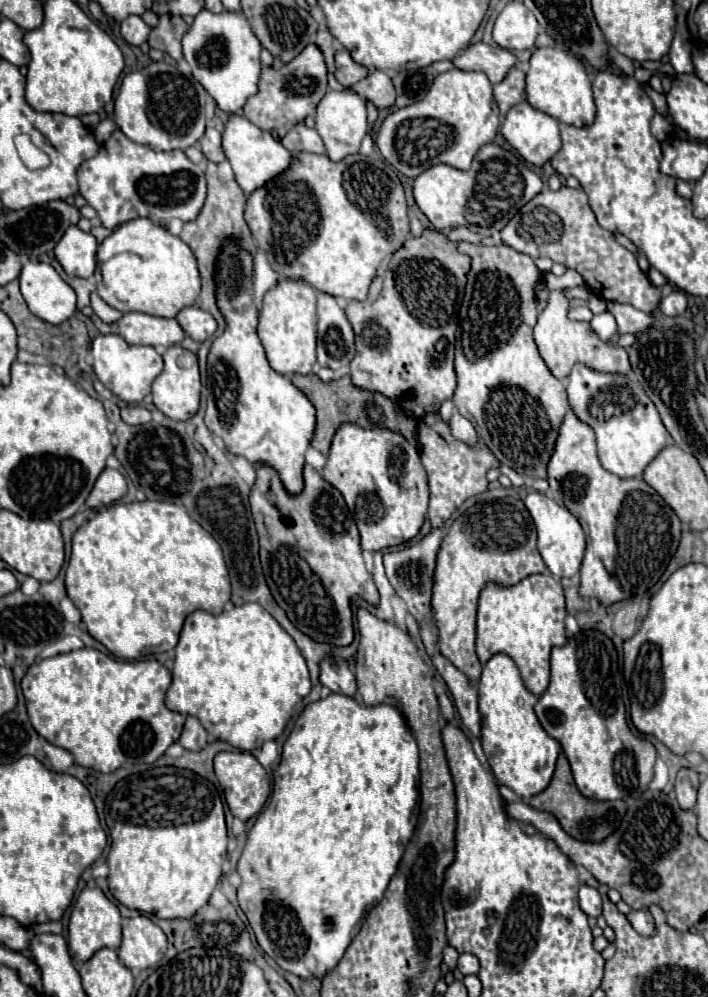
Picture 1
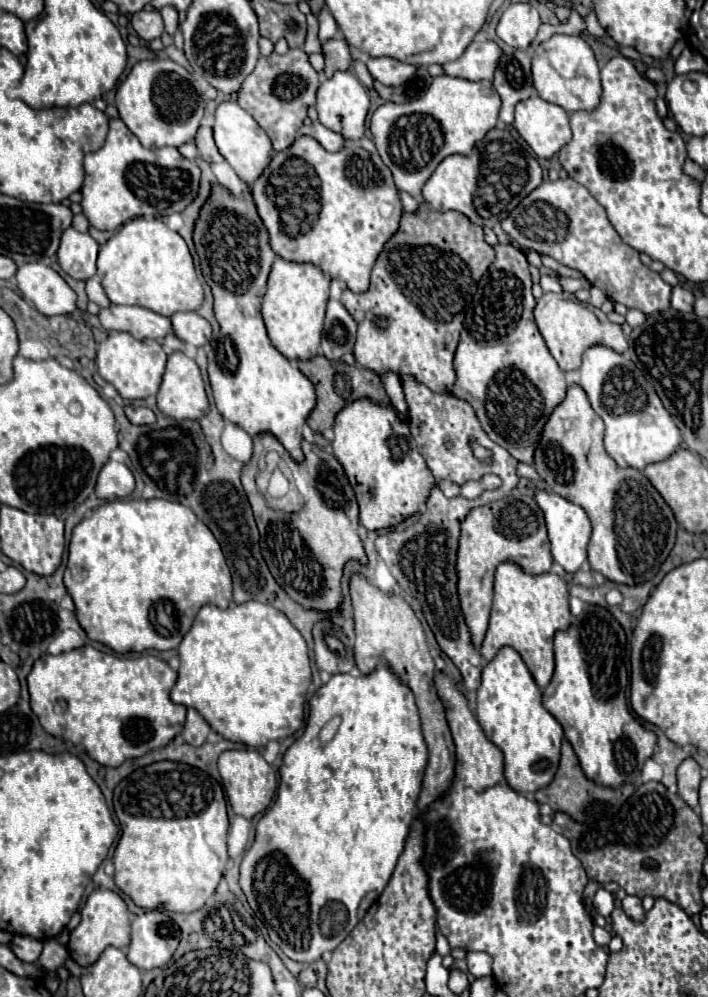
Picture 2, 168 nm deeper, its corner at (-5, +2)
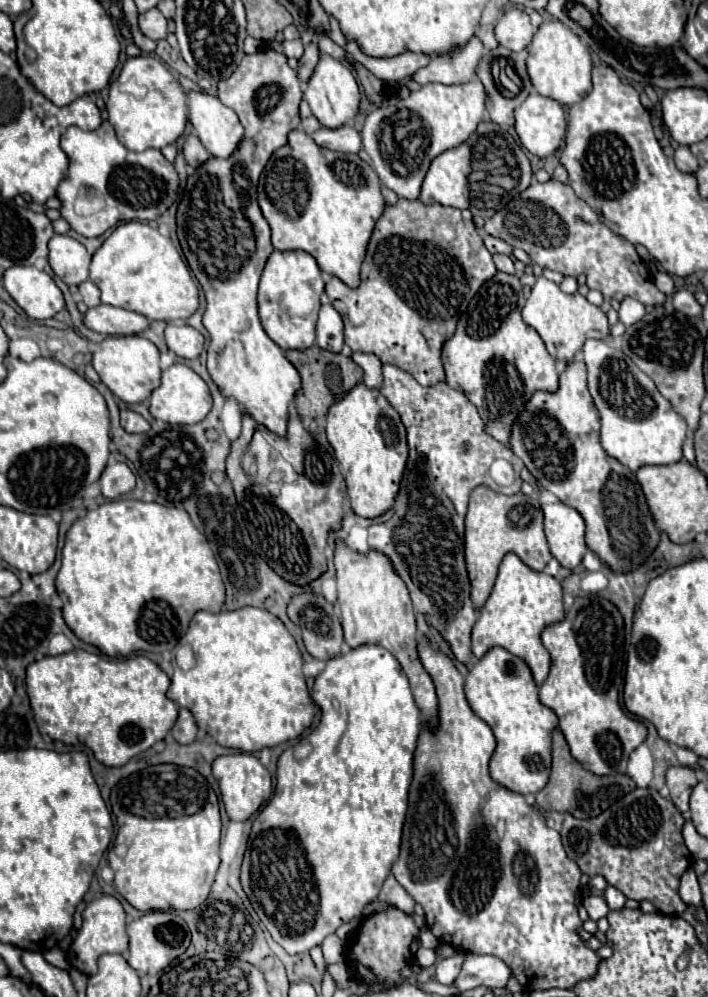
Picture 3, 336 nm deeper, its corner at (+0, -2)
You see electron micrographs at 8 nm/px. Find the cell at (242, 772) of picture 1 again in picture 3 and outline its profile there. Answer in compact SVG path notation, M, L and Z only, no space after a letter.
M252 753L222 755L212 763L212 773L218 781L226 813L232 821L250 819L272 795L272 777L270 777L268 769Z

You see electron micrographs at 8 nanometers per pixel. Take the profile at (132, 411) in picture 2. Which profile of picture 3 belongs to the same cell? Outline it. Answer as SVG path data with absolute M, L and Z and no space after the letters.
M122 409L120 411L120 423L130 433L138 433L138 431L148 431L150 429L150 423L140 413L130 411L130 409Z

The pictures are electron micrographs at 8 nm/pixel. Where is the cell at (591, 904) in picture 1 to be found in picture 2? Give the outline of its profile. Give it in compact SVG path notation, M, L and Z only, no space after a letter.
M599 887L599 891L595 893L595 899L593 899L593 907L595 907L595 911L597 911L599 915L609 917L609 915L611 915L611 911L613 911L613 907L615 907L613 895L611 895L607 889Z

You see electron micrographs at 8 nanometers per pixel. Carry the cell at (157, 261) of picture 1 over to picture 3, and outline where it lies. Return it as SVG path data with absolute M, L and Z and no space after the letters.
M128 221L118 225L94 253L90 281L100 289L102 303L136 311L150 321L186 321L199 308L199 290L187 263L158 229Z

